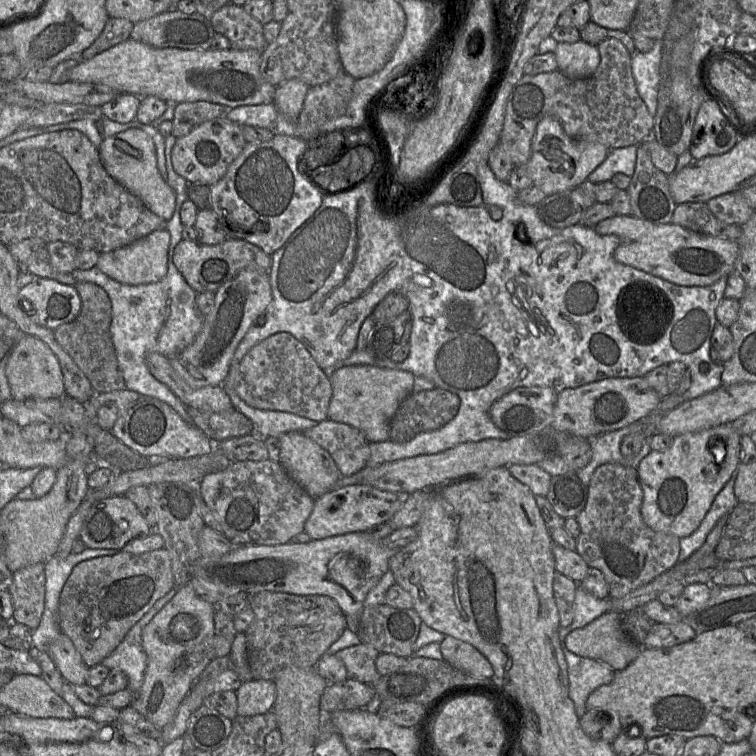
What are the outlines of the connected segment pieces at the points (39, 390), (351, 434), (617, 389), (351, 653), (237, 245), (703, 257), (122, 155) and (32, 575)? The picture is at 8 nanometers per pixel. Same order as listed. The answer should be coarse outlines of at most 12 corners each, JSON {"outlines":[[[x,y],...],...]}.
{"outlines":[[[23,334],[5,368],[11,398],[62,398],[59,360]],[[326,419],[302,433],[329,452],[341,476],[366,467],[369,441]],[[643,377],[557,395],[551,428],[585,439],[648,416],[662,398]],[[362,642],[335,655],[348,678],[371,685],[381,677],[380,652]],[[182,239],[173,263],[196,293],[242,270],[270,277],[272,257],[240,239]],[[614,215],[617,262],[679,286],[735,270],[736,241]],[[147,133],[103,139],[105,170],[154,214],[172,217],[175,193]],[[45,563],[12,573],[12,620],[34,630],[41,622]]]}

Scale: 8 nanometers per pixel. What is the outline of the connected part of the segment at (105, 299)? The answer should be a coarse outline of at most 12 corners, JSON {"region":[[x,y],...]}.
{"region":[[78,282],[75,320],[55,337],[96,393],[124,390],[110,331],[111,300]]}

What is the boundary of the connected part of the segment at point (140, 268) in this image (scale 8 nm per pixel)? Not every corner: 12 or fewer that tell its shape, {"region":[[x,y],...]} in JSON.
{"region":[[156,230],[99,255],[96,266],[130,285],[162,280],[170,233]]}

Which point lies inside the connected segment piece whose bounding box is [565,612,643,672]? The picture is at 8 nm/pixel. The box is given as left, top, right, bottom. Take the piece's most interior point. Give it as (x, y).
(604, 639)

